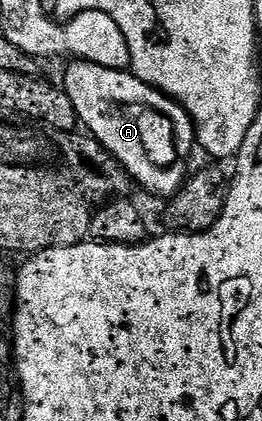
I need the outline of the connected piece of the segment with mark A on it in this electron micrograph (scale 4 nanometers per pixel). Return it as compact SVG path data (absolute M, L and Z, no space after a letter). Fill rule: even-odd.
M72 59L63 76L61 87L67 93L69 102L73 102L78 123L83 124L86 131L99 143L117 162L127 171L136 185L140 184L147 192L155 196L170 198L183 186L184 180L188 179L189 167L187 159L191 151L196 151L197 141L195 138L195 124L191 121L191 115L171 99L164 92L158 92L153 86L141 82L135 73L122 68L106 68L97 66L88 60Z

